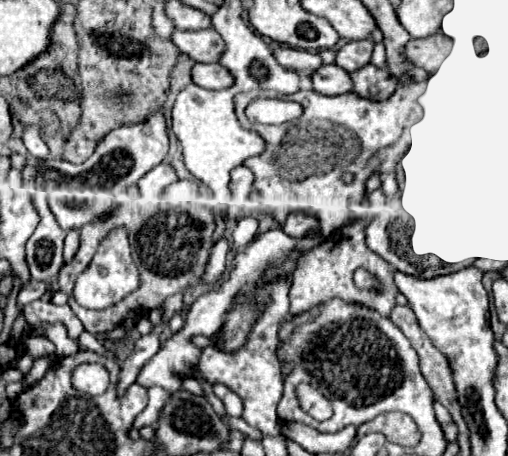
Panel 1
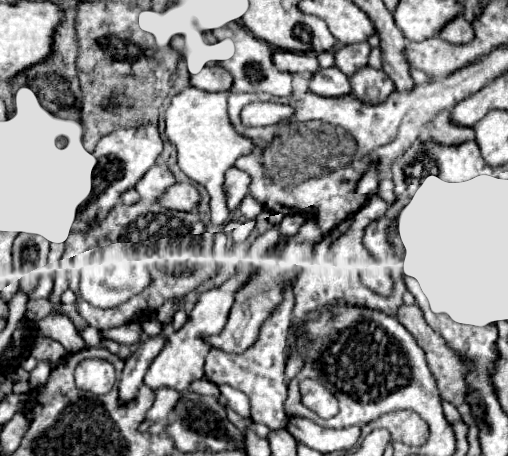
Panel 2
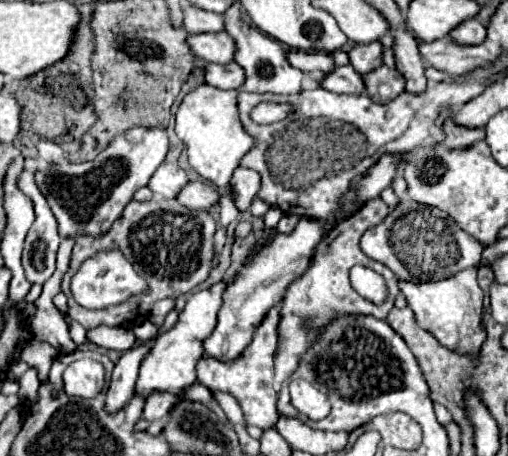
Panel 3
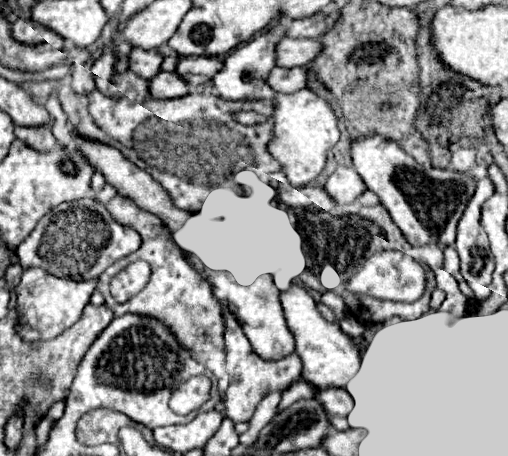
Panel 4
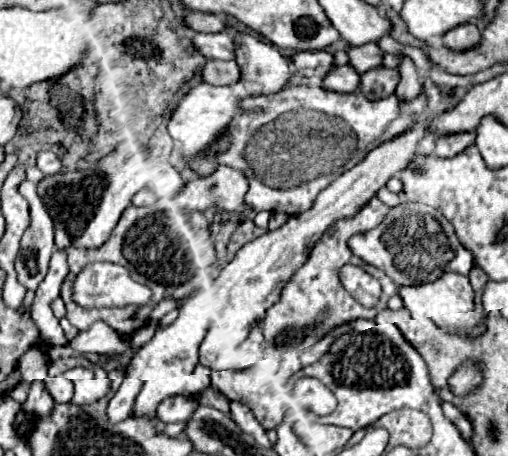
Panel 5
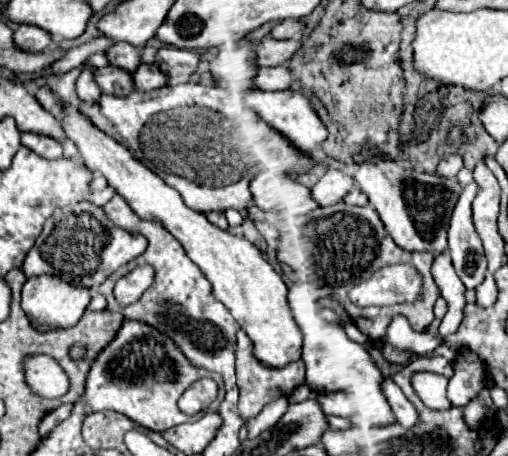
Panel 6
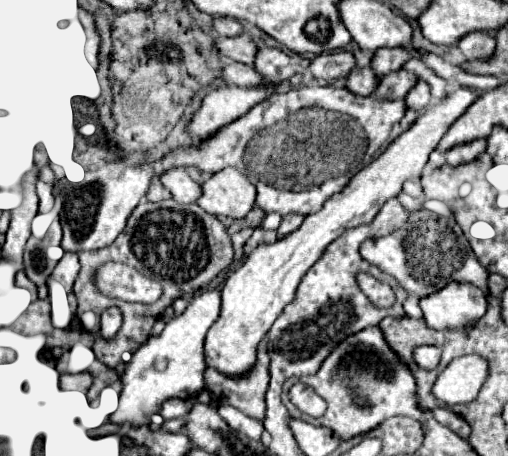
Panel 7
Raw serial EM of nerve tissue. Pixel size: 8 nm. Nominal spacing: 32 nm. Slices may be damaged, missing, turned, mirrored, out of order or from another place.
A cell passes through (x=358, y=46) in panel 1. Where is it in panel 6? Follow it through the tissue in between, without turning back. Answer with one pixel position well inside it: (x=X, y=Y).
(x=121, y=56)

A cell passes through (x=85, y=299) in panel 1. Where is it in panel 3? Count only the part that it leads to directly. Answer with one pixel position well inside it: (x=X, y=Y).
(x=109, y=279)

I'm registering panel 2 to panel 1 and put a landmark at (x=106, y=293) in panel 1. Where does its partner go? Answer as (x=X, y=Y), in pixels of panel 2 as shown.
(x=112, y=291)

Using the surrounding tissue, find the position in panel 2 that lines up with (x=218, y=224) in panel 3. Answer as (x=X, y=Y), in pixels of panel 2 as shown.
(x=208, y=226)

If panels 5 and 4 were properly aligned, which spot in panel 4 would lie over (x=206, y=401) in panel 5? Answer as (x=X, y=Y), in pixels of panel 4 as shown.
(x=303, y=394)

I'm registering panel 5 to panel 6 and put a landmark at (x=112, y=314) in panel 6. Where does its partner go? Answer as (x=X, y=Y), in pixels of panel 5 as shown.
(x=384, y=316)

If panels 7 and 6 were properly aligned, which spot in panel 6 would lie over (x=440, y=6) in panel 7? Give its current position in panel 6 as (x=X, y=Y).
(x=66, y=2)

